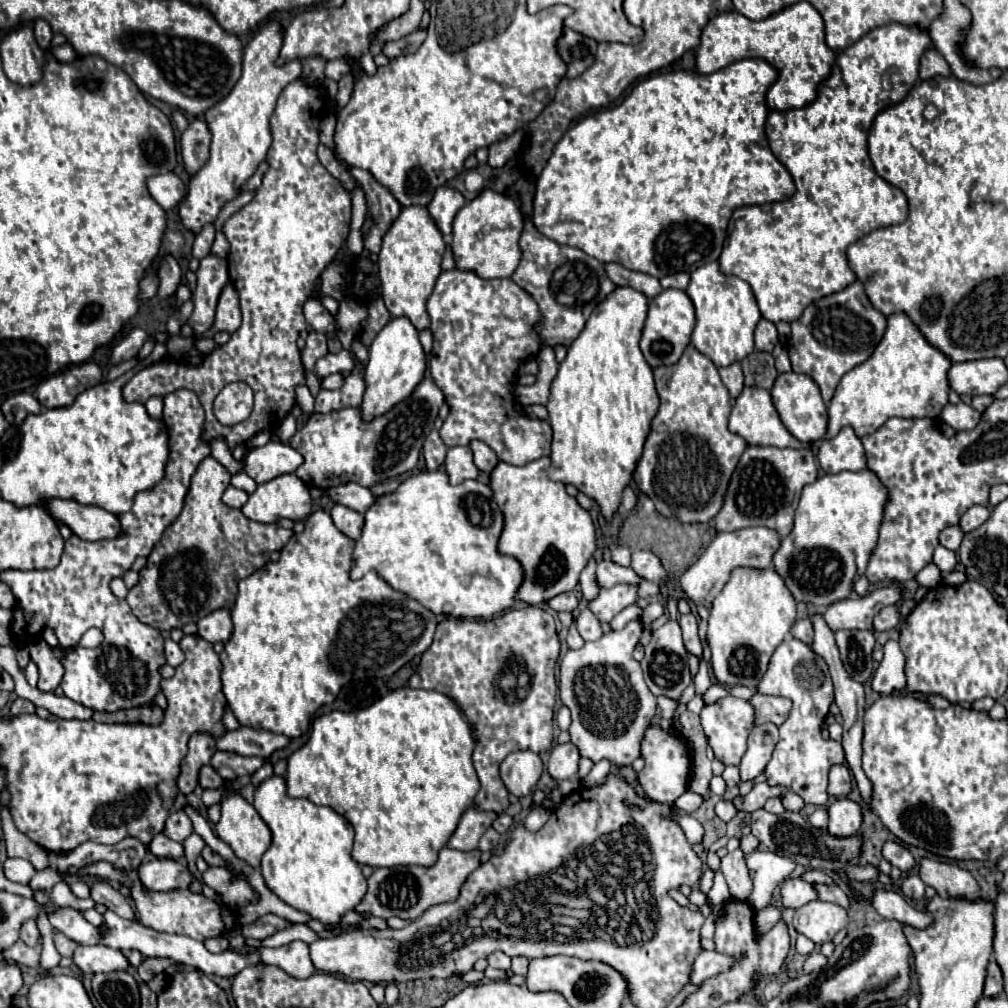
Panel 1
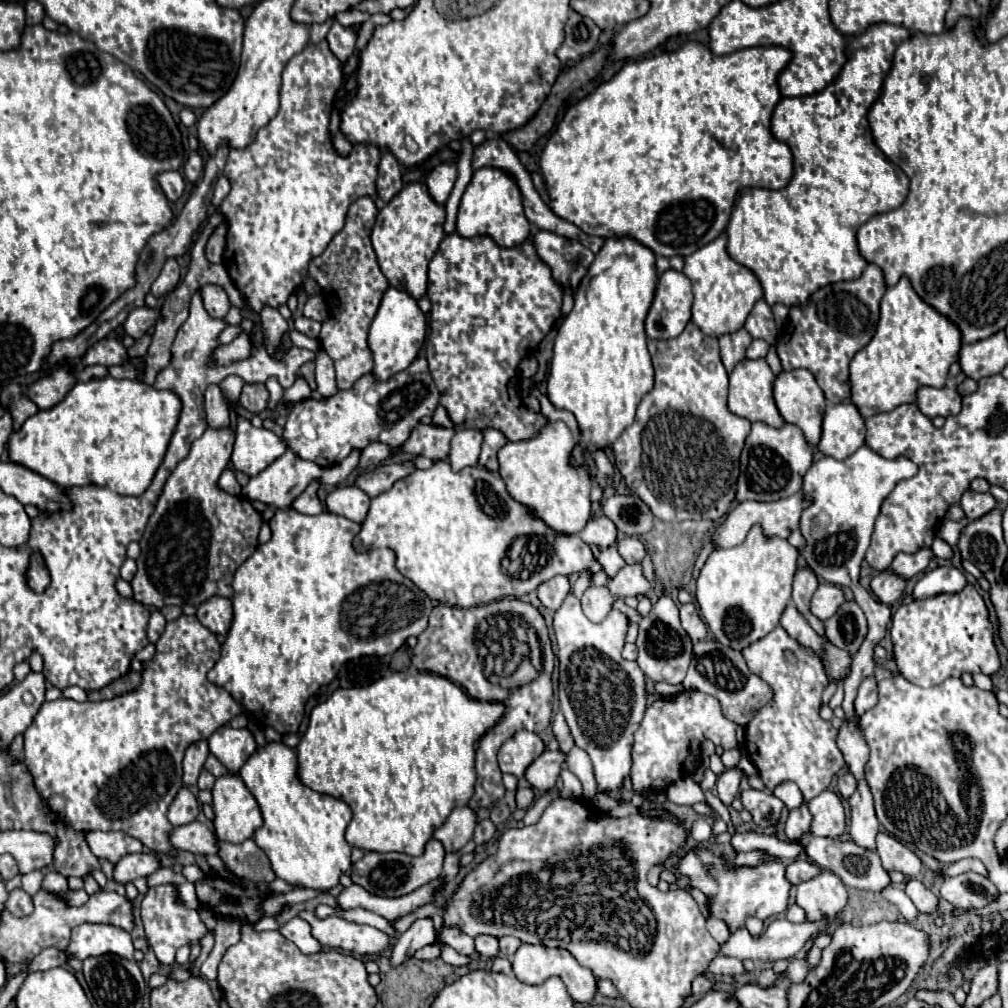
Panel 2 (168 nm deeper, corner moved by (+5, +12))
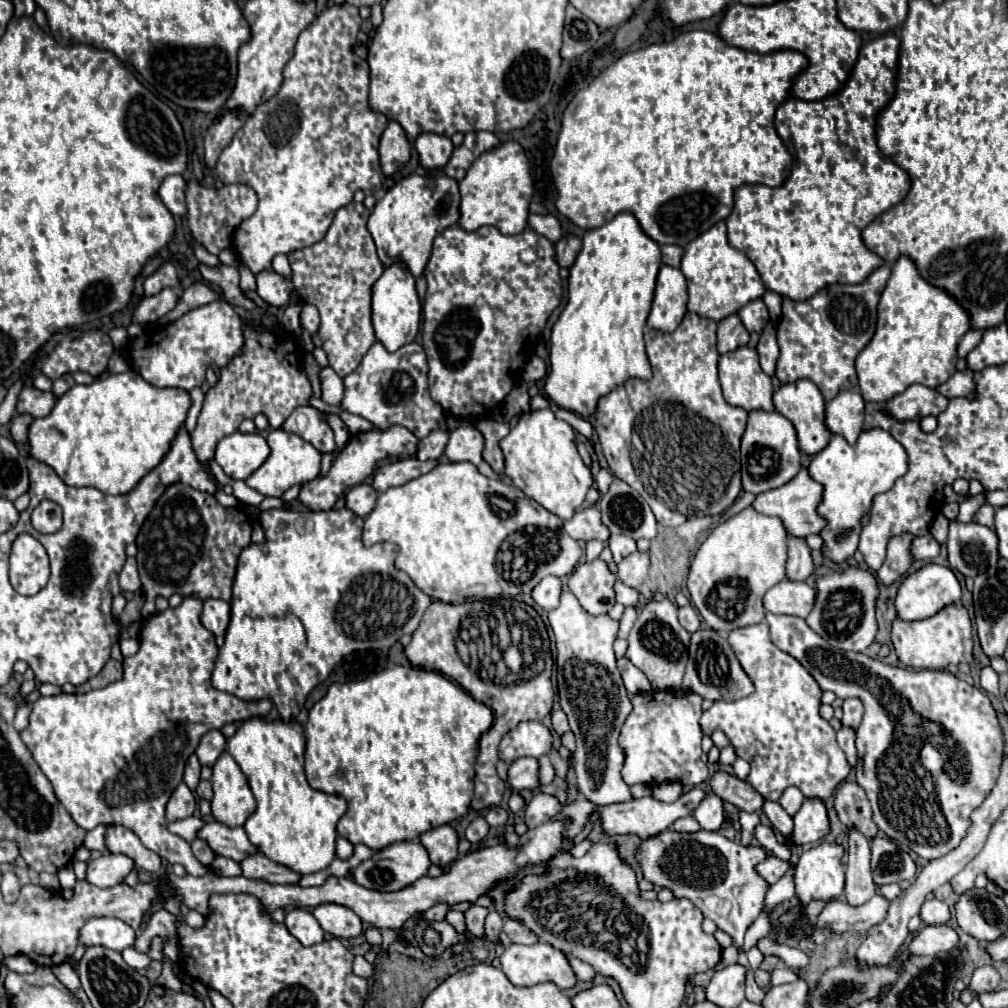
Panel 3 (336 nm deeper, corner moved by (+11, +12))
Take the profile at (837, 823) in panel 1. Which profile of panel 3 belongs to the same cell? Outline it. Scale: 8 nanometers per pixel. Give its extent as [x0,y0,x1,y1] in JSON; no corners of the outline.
[793,797,829,843]

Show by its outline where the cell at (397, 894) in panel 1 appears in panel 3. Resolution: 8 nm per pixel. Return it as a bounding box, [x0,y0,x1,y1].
[353,843,431,893]

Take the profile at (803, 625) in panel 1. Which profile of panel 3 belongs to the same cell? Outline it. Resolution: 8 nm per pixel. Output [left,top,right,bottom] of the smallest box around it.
[767,613,1005,861]

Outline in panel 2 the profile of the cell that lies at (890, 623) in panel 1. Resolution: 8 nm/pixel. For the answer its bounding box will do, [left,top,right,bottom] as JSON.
[871,571,905,605]

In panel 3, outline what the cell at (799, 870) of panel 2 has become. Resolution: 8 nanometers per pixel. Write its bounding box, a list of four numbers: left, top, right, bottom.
[757,855,789,885]

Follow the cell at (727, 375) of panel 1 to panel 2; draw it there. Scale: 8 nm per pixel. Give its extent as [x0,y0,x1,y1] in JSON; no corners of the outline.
[719,327,753,373]

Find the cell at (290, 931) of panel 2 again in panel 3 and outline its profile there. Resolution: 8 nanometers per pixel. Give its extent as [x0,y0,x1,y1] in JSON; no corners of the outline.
[285,909,325,947]

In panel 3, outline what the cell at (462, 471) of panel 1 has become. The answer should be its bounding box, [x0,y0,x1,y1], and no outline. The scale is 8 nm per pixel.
[445,425,499,479]

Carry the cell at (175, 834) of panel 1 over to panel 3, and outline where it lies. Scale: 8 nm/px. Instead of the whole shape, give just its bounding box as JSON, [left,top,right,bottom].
[167,783,195,823]

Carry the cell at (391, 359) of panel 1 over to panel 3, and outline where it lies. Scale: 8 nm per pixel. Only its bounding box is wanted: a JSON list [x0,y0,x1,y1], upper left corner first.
[371,263,421,351]

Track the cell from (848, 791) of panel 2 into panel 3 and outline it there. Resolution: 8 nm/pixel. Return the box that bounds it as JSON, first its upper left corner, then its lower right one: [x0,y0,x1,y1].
[835,781,877,839]

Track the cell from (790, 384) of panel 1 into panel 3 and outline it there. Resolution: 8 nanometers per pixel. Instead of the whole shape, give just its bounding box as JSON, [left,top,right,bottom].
[773,379,831,455]

